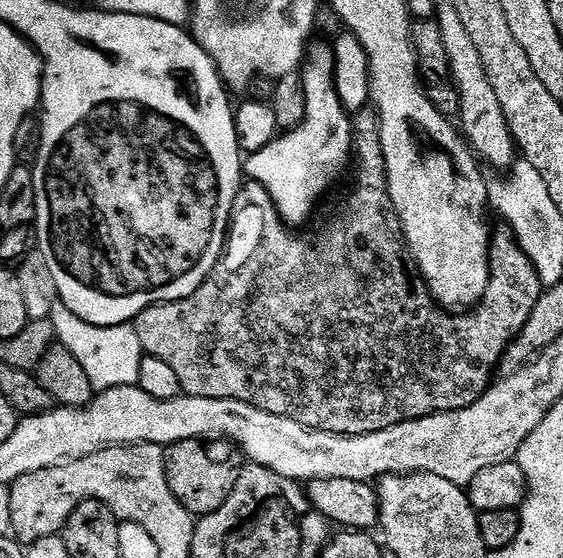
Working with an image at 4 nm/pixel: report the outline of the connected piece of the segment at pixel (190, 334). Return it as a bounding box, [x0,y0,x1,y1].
[134,109,545,437]

